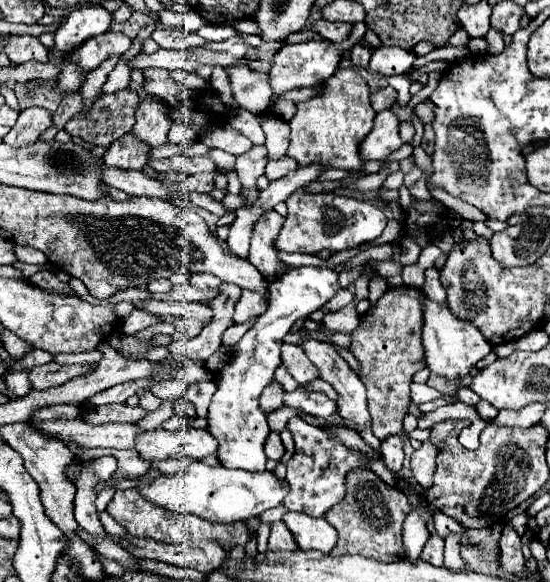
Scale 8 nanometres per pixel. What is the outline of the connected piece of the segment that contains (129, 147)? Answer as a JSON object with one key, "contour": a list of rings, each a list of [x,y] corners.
{"contour":[[[126,133],[110,145],[110,149],[104,153],[102,159],[106,165],[112,165],[112,167],[140,171],[148,163],[150,151],[152,147],[144,145],[144,141],[140,141],[132,133]]]}

